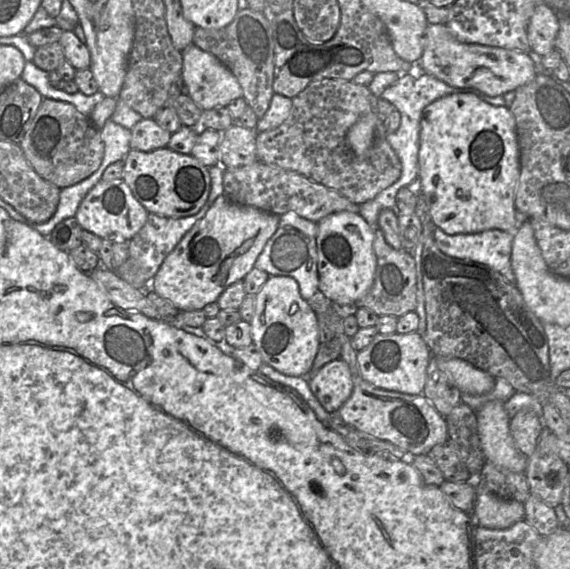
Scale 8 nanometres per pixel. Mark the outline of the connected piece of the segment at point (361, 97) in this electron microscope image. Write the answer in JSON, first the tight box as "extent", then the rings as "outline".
{"extent":[257,79,401,205],"outline":[[[322,79],[311,82],[292,100],[290,114],[279,127],[257,133],[259,161],[301,174],[358,205],[373,199],[398,179],[401,165],[385,139],[384,117],[378,116],[374,143],[365,154],[356,156],[346,143],[349,129],[365,114],[376,112],[378,99],[368,86],[345,79]]]}

